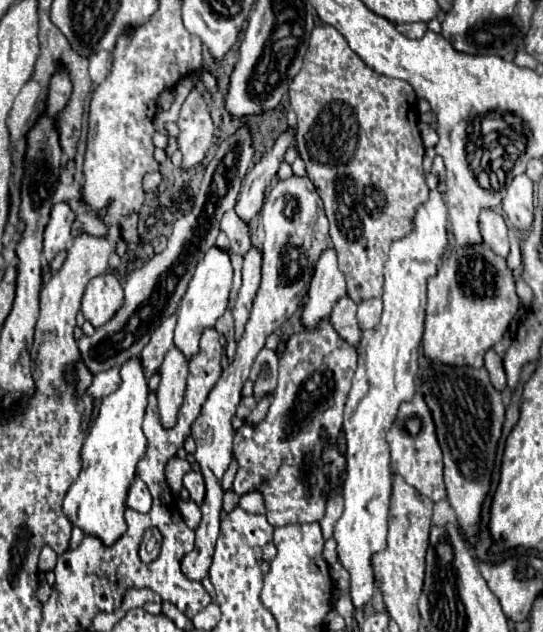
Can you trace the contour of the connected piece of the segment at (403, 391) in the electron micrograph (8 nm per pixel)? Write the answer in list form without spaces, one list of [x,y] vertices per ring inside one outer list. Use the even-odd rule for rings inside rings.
[[[426,174],[430,186],[430,198],[416,210],[416,228],[402,240],[396,240],[390,248],[390,258],[384,266],[384,312],[378,326],[372,330],[362,332],[362,340],[358,344],[358,370],[352,380],[352,390],[348,394],[348,402],[344,408],[344,434],[346,434],[346,458],[348,458],[348,476],[344,480],[344,514],[334,526],[334,540],[338,548],[338,558],[342,566],[350,574],[350,588],[348,594],[356,610],[362,610],[374,596],[376,576],[372,566],[372,556],[386,548],[386,534],[388,534],[388,504],[392,494],[392,472],[390,472],[390,452],[386,444],[388,426],[396,420],[396,410],[402,402],[414,398],[416,384],[414,376],[418,372],[418,350],[424,332],[424,310],[426,310],[426,280],[436,274],[438,262],[446,252],[446,206],[442,202],[440,192],[436,190],[438,178]]]

